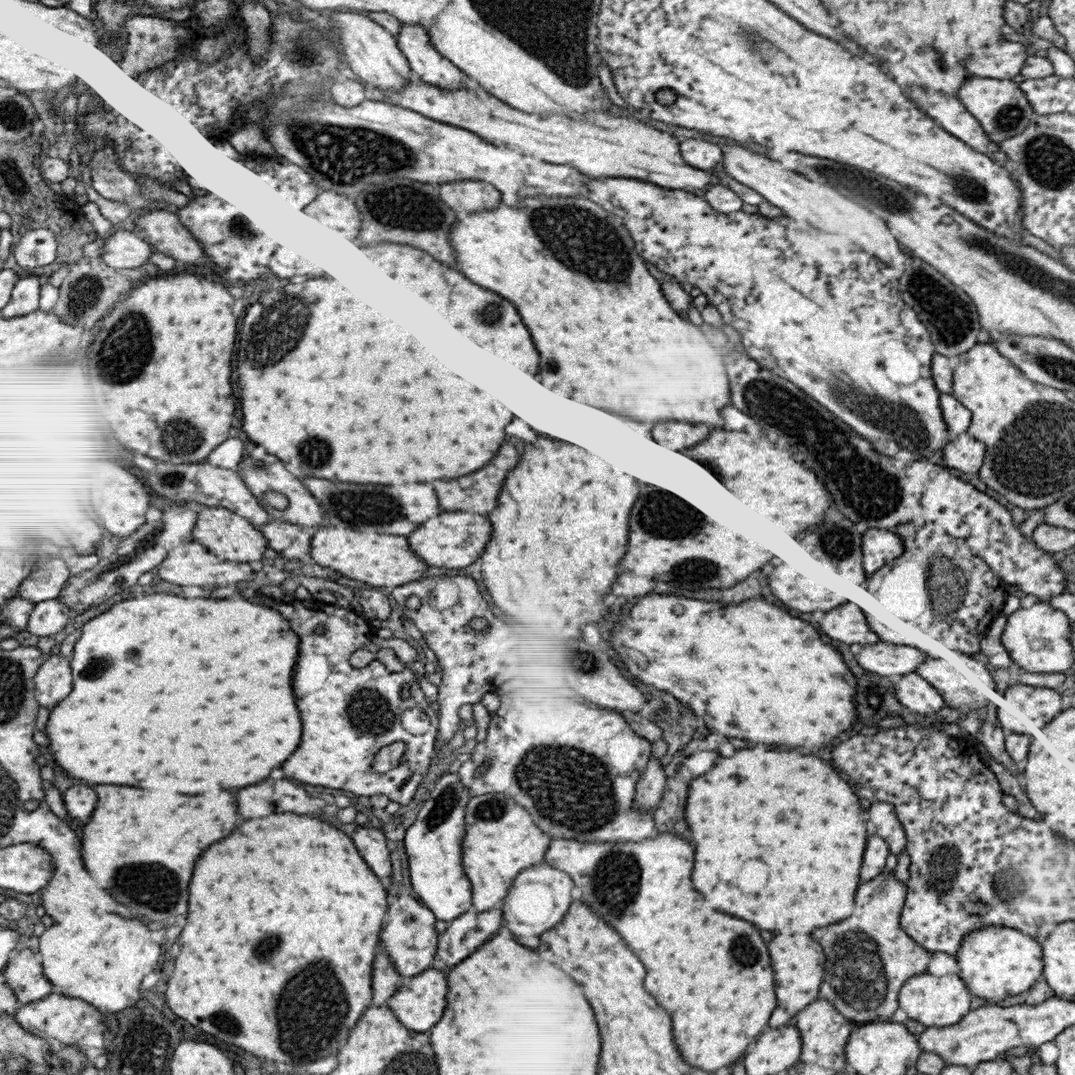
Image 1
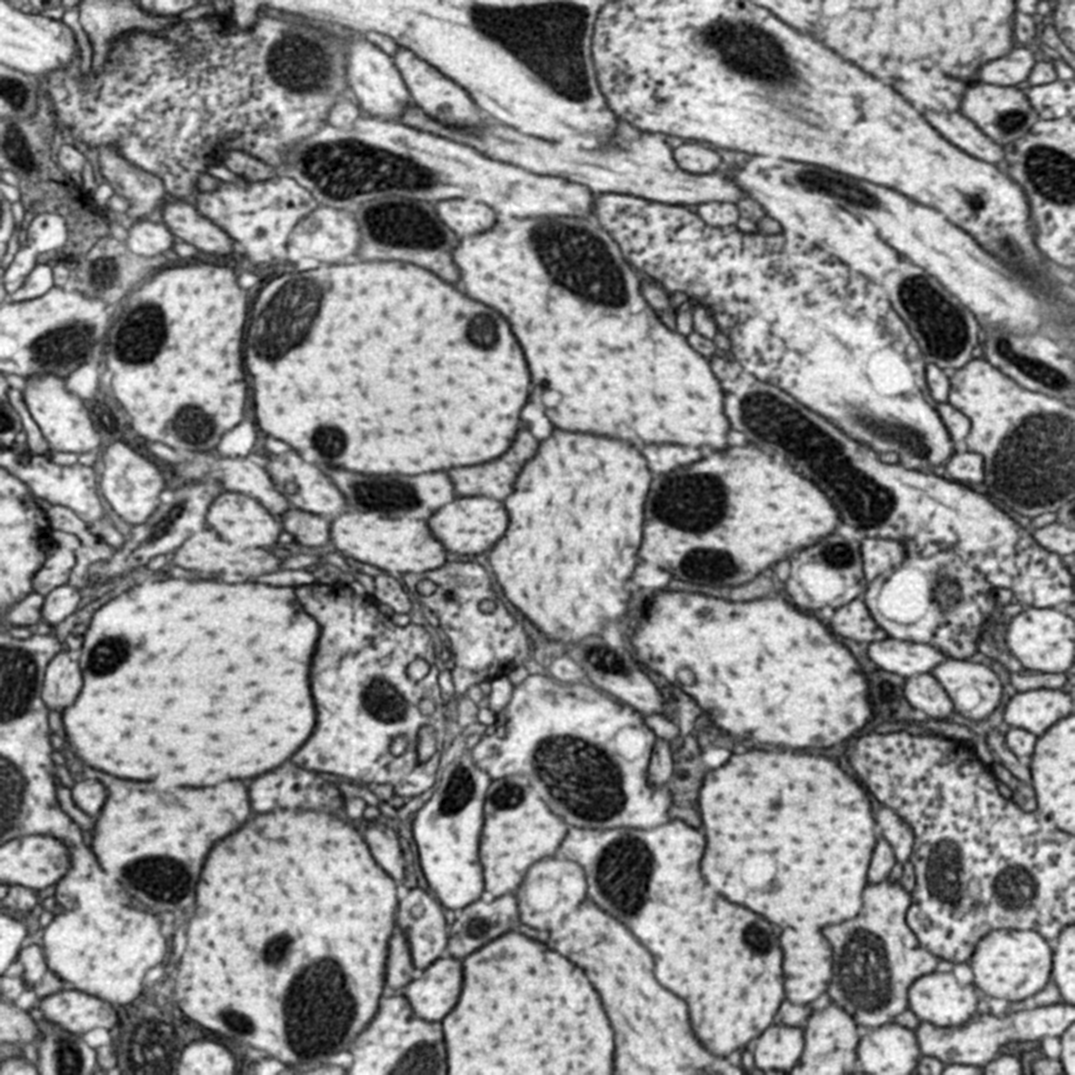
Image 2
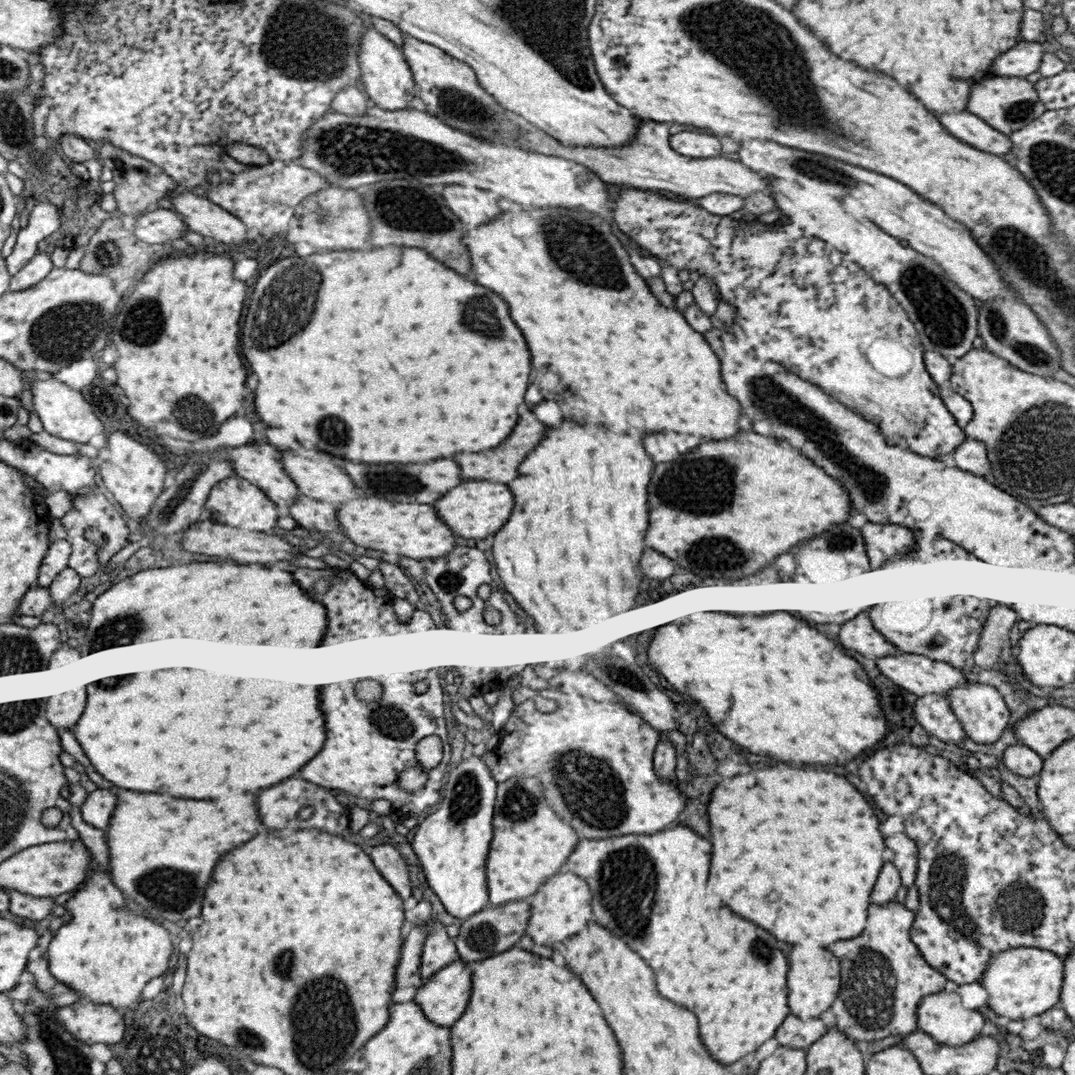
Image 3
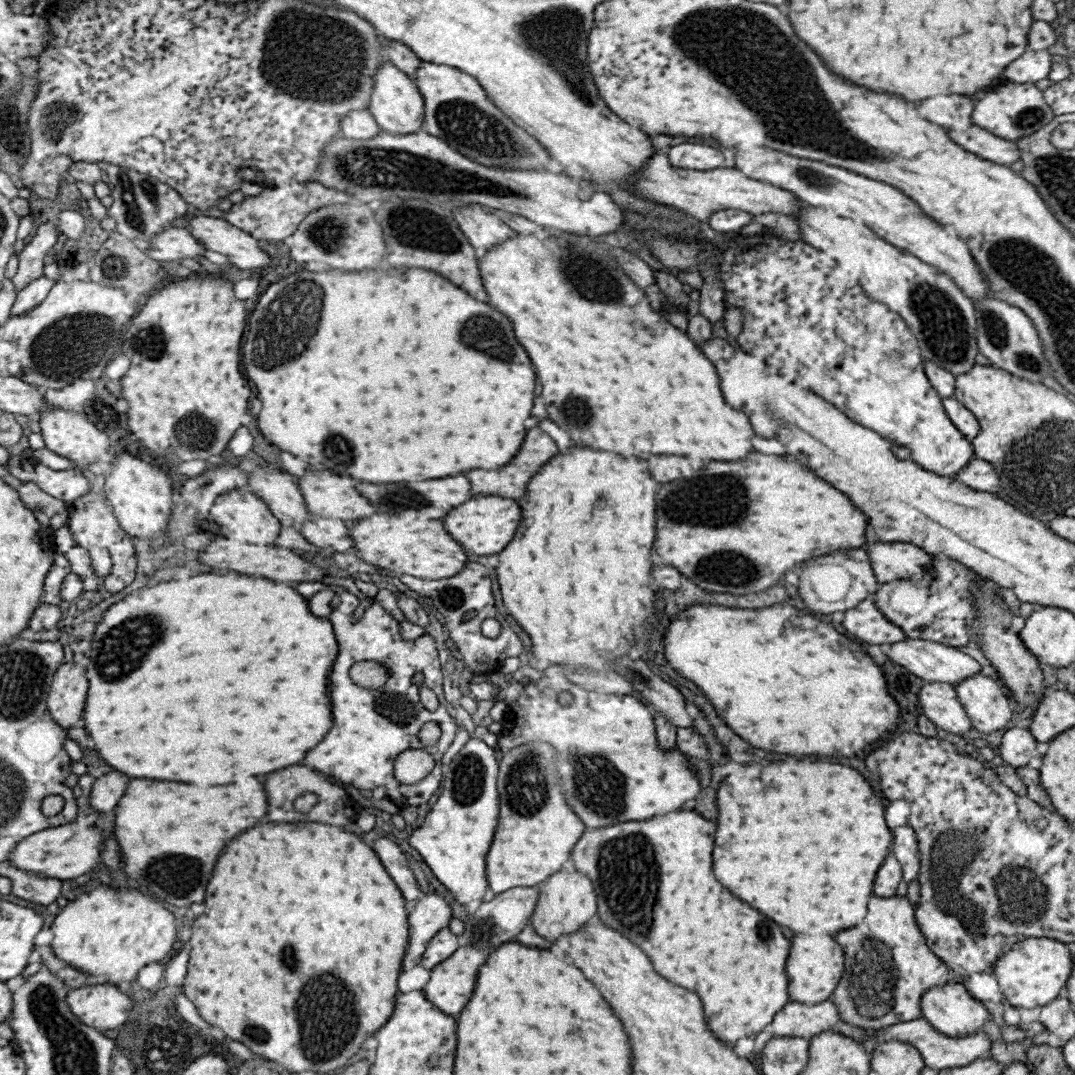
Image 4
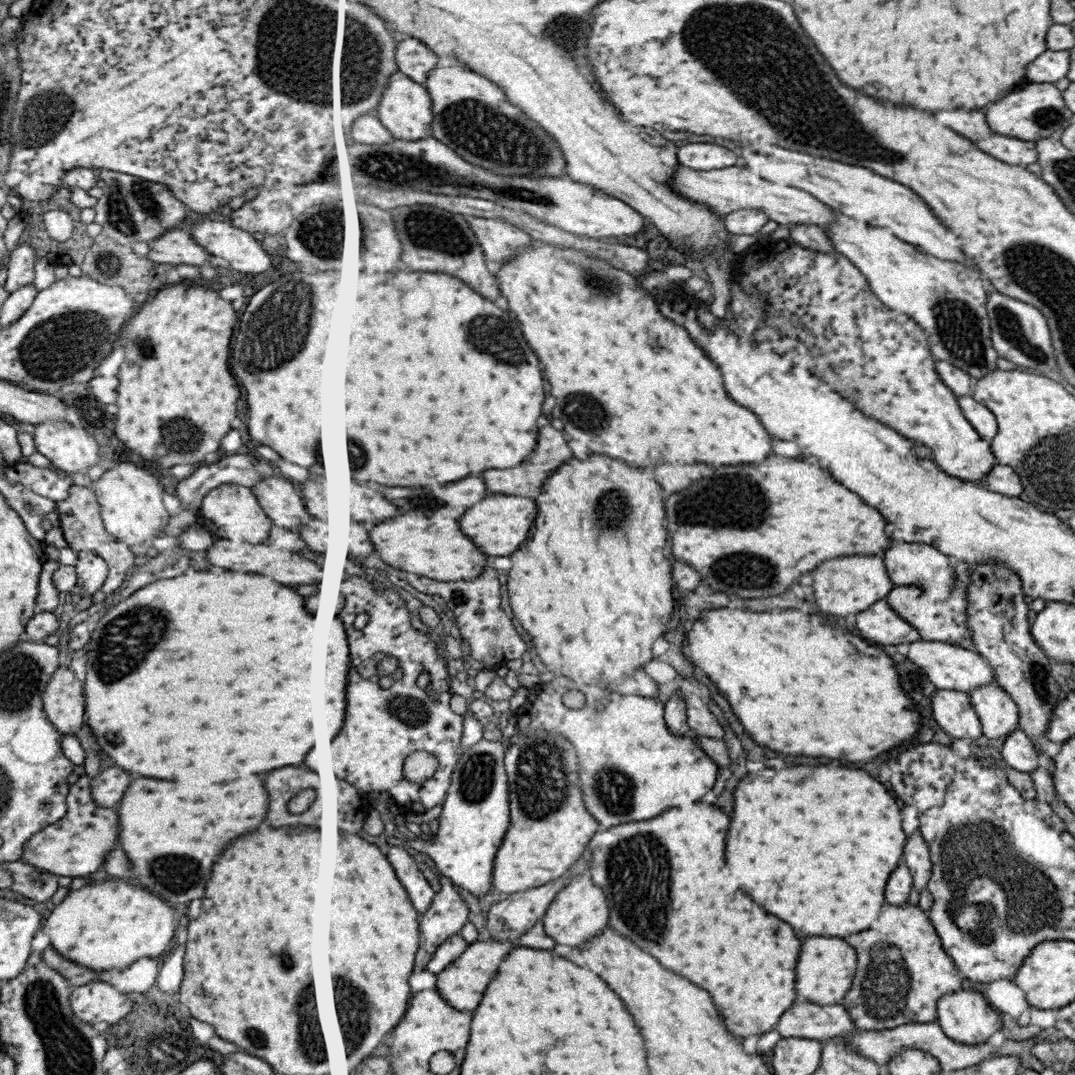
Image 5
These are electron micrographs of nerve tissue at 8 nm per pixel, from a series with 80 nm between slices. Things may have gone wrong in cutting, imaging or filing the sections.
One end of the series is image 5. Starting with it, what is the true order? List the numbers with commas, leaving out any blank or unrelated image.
5, 4, 3, 2, 1

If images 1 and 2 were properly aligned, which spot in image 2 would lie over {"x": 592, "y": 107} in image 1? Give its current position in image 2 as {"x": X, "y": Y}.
{"x": 585, "y": 118}

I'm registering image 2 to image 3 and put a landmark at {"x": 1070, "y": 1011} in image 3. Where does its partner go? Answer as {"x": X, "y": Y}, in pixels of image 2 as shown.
{"x": 1068, "y": 996}

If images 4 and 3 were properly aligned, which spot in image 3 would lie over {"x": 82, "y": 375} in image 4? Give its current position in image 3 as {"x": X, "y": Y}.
{"x": 80, "y": 360}

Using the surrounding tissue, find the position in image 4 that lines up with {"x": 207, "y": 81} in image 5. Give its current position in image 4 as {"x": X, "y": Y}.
{"x": 215, "y": 81}

